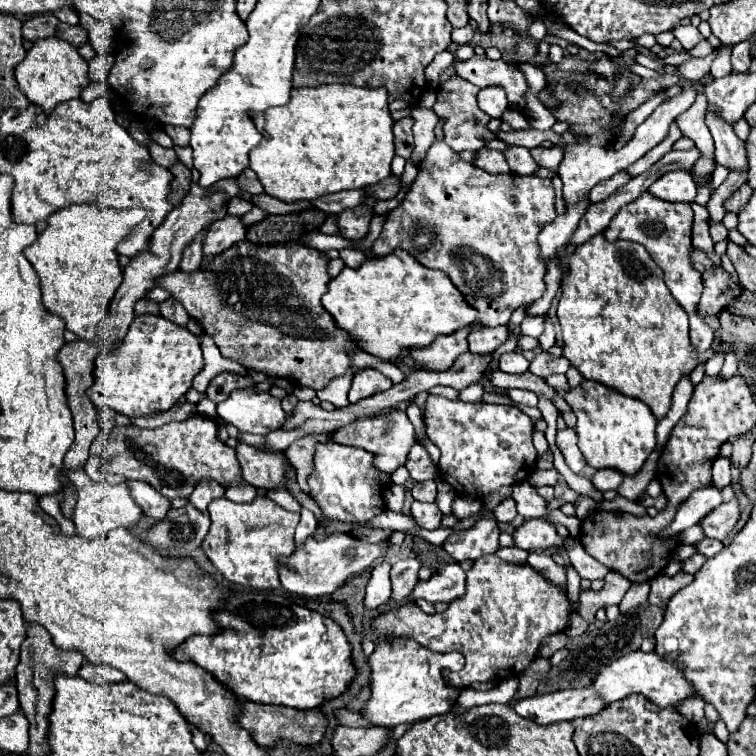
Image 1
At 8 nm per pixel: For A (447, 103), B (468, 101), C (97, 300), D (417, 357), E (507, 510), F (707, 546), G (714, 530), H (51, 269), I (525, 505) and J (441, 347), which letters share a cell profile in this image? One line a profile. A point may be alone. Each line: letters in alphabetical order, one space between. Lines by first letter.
A B
C H
D J
E
F
G
I

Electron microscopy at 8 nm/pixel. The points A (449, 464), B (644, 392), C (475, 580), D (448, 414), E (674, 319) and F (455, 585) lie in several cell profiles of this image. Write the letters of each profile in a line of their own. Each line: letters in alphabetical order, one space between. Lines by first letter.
A D
B E
C
F

